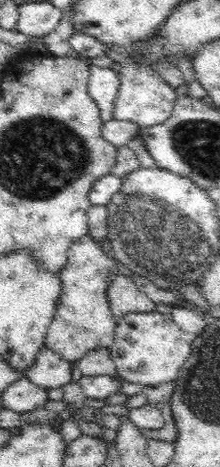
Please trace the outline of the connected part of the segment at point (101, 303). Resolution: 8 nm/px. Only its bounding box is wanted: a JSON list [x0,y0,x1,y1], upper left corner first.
[45,235,117,363]

